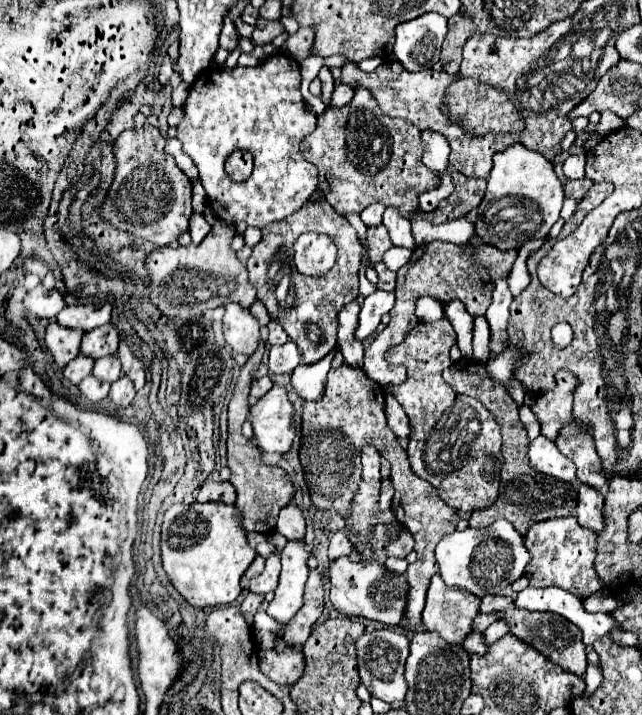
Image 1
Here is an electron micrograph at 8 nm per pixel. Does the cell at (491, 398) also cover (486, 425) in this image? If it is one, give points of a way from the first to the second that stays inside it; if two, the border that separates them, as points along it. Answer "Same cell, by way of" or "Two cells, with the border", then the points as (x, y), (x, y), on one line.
Two cells, with the border (442, 375), (443, 379), (458, 394), (477, 398), (496, 419), (503, 440), (501, 445), (503, 464), (502, 469), (499, 471), (500, 478)

